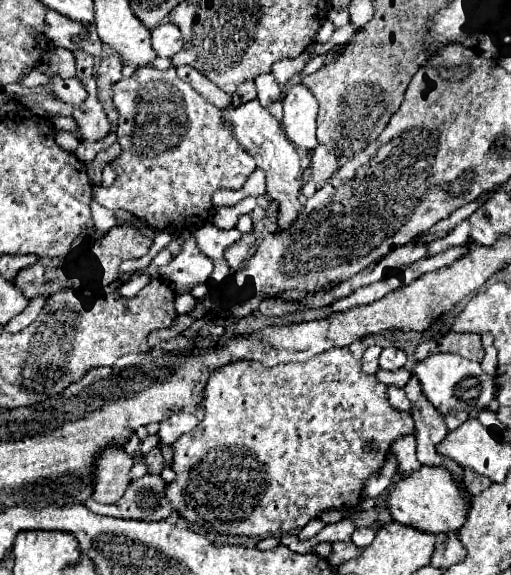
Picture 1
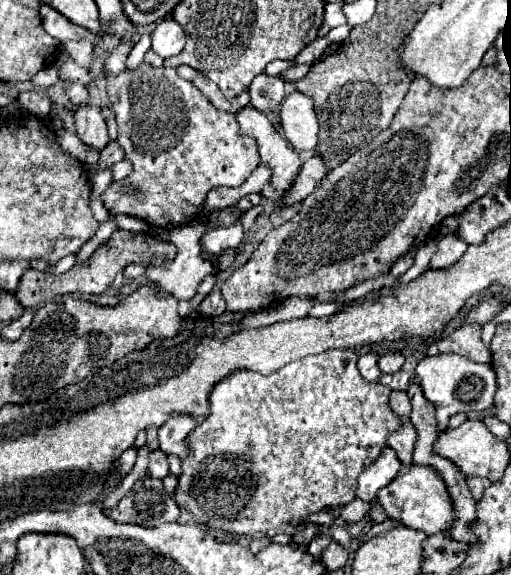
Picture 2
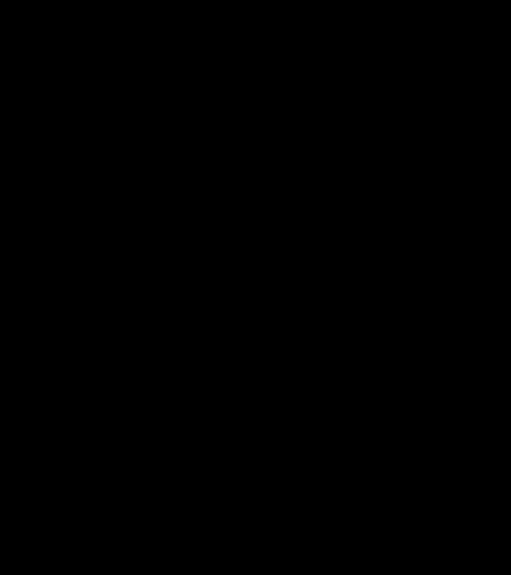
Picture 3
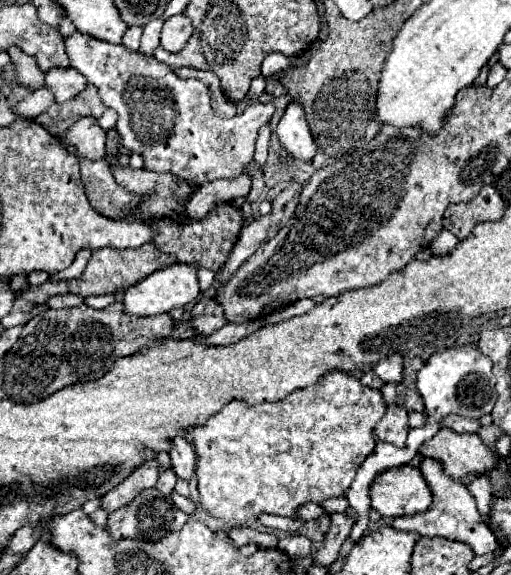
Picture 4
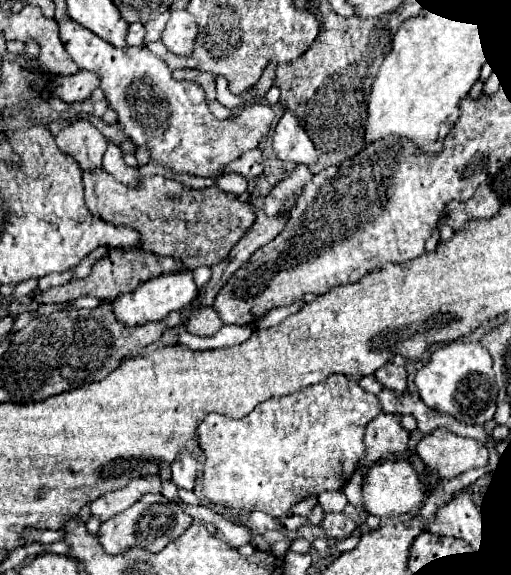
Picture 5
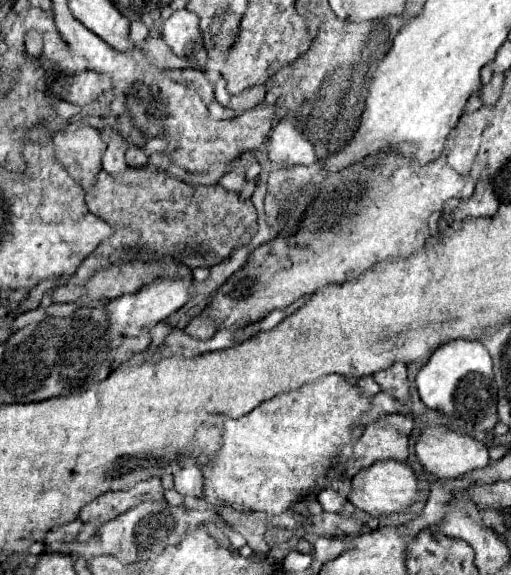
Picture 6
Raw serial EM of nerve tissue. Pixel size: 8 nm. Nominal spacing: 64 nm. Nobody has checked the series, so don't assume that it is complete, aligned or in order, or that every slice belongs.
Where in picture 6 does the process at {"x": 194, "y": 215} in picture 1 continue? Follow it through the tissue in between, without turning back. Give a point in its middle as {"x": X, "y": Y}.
{"x": 156, "y": 106}

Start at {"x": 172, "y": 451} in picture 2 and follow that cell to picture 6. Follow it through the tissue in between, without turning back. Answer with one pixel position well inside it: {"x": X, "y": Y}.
{"x": 191, "y": 482}

